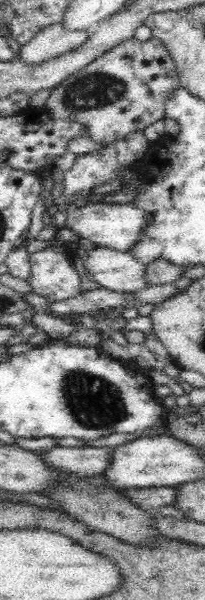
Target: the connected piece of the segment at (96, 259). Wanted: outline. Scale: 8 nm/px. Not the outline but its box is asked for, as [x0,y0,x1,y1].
[84,246,148,293]

